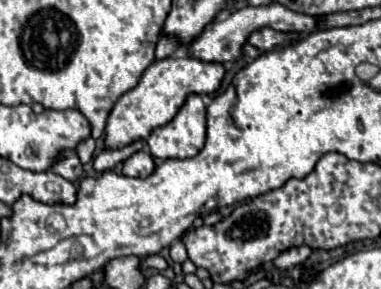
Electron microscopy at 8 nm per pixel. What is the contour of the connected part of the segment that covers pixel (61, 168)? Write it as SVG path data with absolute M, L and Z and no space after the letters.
M64 151L64 153L60 155L60 159L54 163L52 171L54 171L54 173L58 173L60 177L64 177L64 179L68 179L68 181L72 181L72 183L80 181L80 179L82 179L82 173L84 173L84 169L82 169L82 163L80 163L78 155L76 155L76 153L72 153L72 151Z

